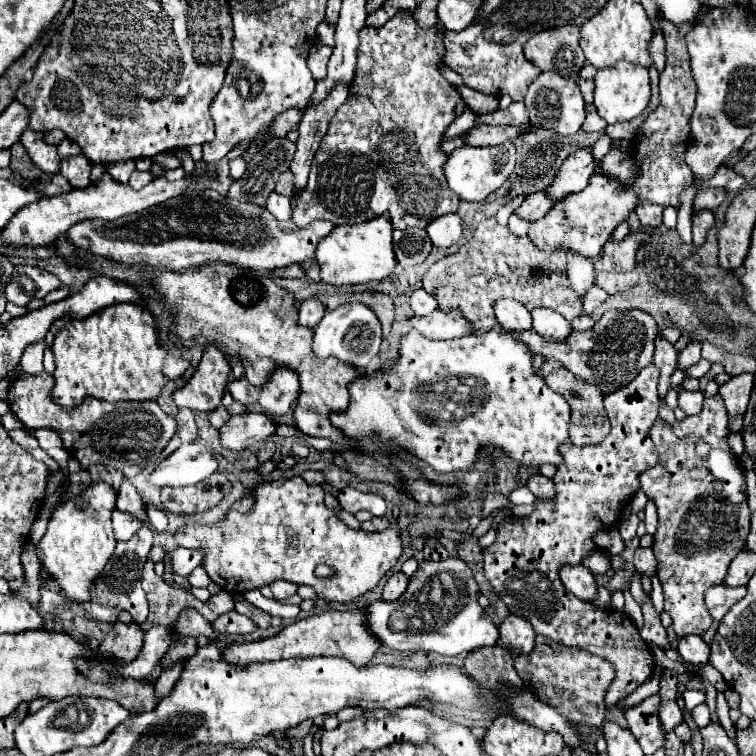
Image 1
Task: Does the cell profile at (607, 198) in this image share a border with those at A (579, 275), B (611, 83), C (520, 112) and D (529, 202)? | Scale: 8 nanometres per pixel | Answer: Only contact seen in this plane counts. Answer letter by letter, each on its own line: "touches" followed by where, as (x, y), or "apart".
A: touches (580, 256)
B: apart
C: apart
D: touches (544, 215)

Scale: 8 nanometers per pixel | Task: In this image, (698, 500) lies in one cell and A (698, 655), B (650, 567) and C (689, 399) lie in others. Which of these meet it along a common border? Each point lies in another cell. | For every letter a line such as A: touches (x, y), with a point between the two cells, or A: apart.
A: touches (690, 634)
B: touches (657, 560)
C: touches (700, 410)

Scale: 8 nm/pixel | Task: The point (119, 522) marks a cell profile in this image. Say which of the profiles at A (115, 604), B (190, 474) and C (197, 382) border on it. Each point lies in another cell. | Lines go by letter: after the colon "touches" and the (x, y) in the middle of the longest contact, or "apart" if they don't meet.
A: touches (131, 536)
B: apart
C: apart

